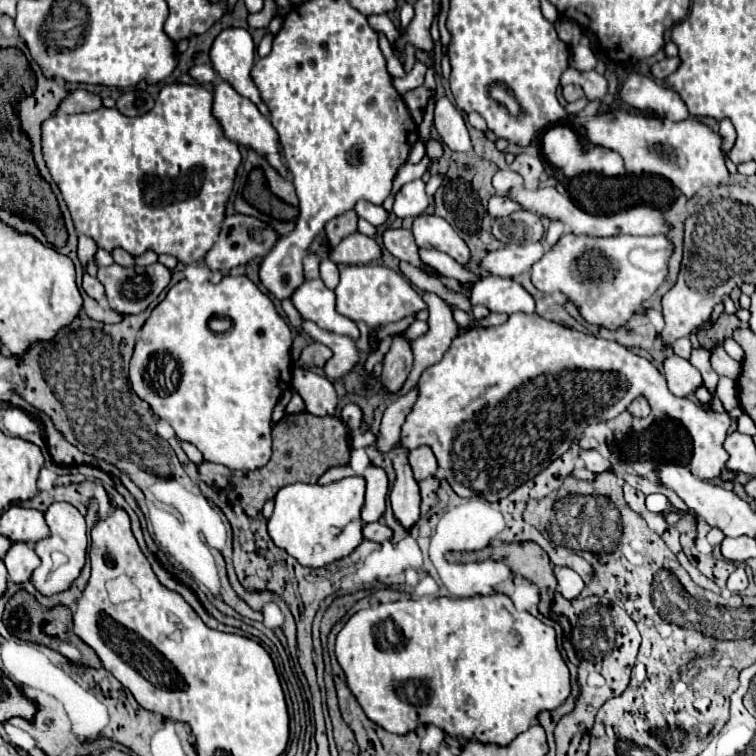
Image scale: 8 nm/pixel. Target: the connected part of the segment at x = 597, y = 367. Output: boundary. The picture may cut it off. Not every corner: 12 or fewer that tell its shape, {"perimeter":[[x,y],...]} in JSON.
{"perimeter":[[536,313],[464,329],[420,375],[404,449],[490,503],[638,395],[694,477],[728,411],[616,341]]}

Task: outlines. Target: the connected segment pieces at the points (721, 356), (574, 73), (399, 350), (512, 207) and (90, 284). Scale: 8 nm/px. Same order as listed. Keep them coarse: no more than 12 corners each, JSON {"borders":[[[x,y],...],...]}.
{"borders":[[[712,345],[710,363],[718,375],[736,379],[740,363],[720,345]],[[568,67],[562,85],[580,85],[586,99],[606,95],[606,79],[596,71]],[[394,335],[382,363],[382,385],[398,391],[412,369],[412,349]],[[494,195],[488,203],[492,217],[520,211],[508,195]],[[84,273],[82,289],[96,299],[106,303],[104,287],[96,277]]]}

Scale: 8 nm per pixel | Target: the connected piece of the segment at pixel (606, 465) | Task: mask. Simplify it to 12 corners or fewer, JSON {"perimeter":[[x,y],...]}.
{"perimeter":[[596,449],[580,457],[592,473],[612,471],[610,459]]}

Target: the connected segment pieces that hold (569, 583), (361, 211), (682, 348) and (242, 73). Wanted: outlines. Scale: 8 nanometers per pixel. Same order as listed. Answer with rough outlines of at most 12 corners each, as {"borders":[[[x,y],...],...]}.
{"borders":[[[556,567],[558,591],[576,599],[584,581],[568,567]],[[358,201],[354,211],[372,225],[382,225],[388,217],[382,207]],[[688,337],[674,341],[672,349],[678,357],[690,357],[690,339]],[[224,29],[212,43],[216,73],[270,111],[250,77],[254,41],[246,29]]]}

